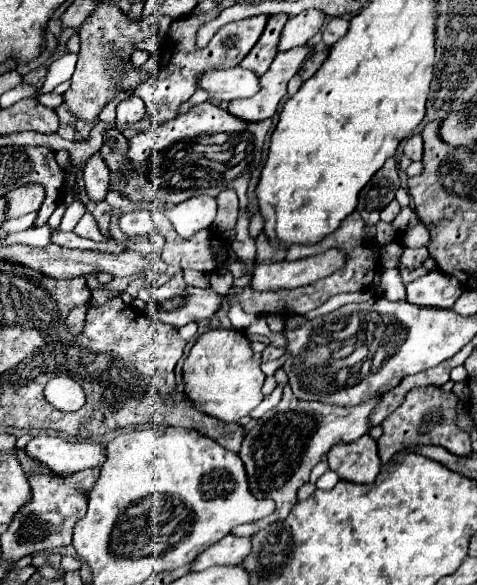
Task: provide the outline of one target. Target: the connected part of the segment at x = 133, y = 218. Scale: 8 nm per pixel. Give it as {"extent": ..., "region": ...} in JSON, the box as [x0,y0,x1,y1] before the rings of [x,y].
{"extent":[120,210,154,236],"region":[[[136,210],[136,212],[128,212],[120,218],[120,228],[124,234],[128,236],[136,236],[136,234],[150,234],[154,230],[154,220],[152,220],[152,212],[150,210]]]}

